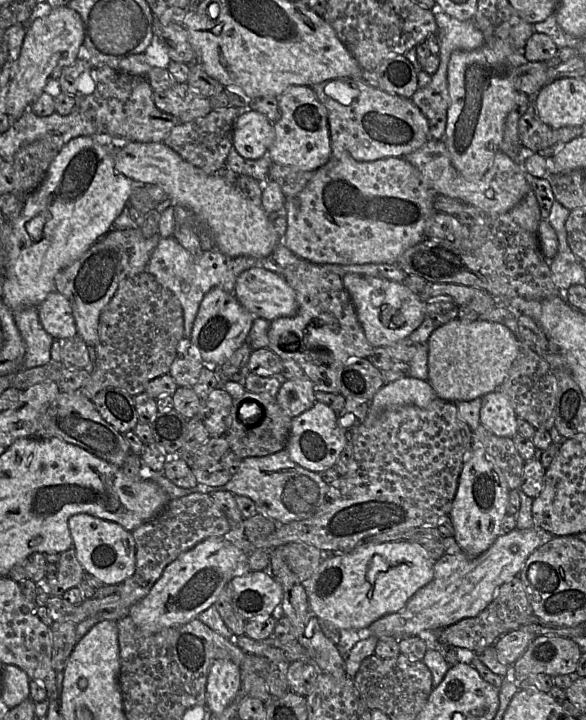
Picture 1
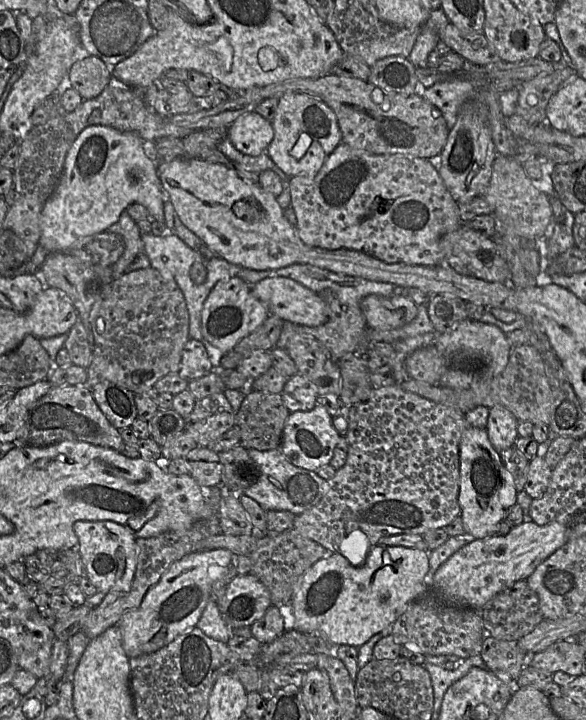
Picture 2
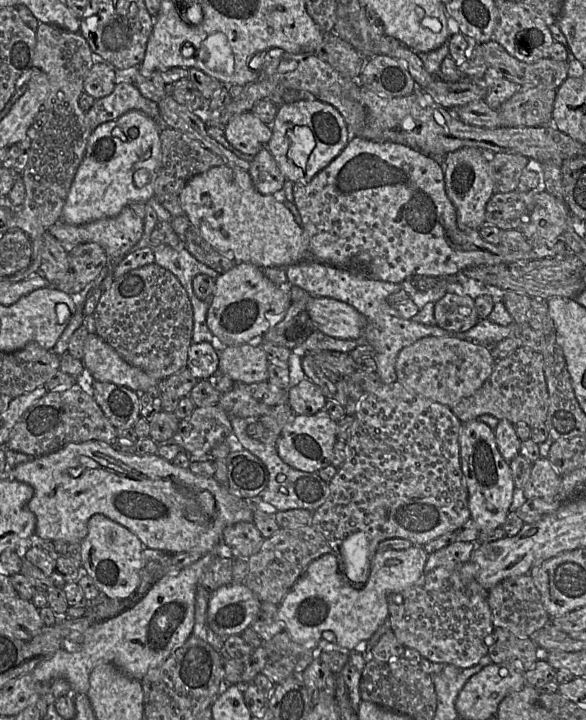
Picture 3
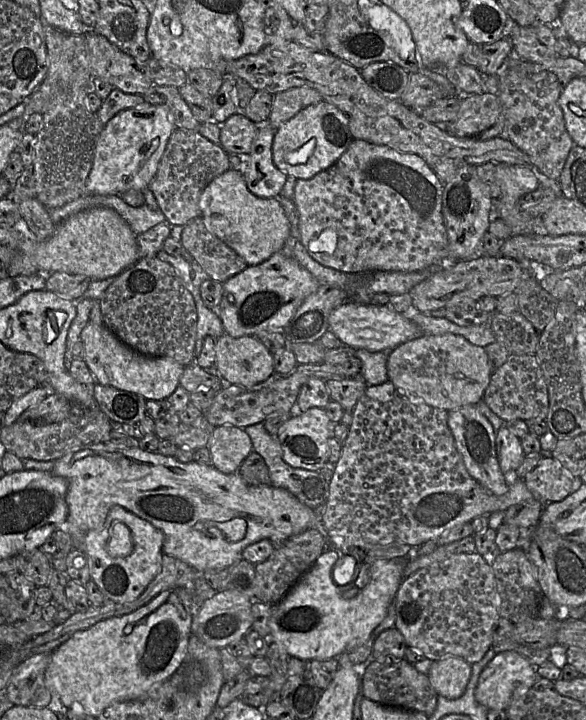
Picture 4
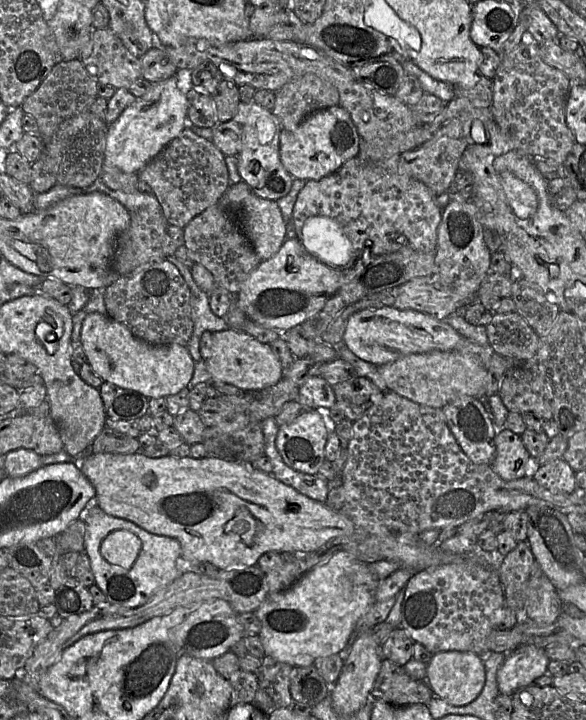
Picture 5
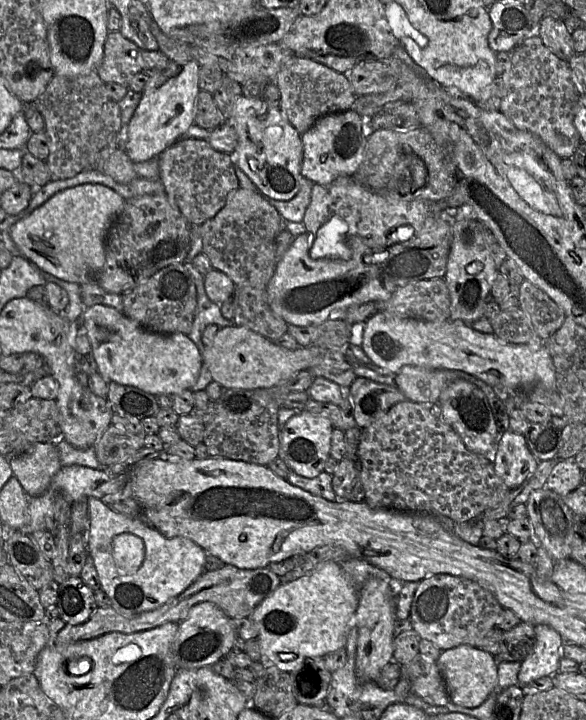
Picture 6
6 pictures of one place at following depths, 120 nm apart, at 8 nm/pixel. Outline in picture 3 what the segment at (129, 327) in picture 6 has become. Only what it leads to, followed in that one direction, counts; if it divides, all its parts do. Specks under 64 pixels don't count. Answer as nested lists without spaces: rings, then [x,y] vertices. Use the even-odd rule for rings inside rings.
[[[96,333],[85,340],[83,363],[96,381],[110,382],[138,393],[156,391],[161,380],[154,379],[142,369],[127,363]]]

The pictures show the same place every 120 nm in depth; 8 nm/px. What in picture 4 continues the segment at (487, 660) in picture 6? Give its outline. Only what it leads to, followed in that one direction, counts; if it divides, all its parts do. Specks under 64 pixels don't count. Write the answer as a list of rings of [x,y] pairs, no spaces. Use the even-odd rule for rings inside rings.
[[[456,656],[433,661],[428,678],[436,693],[448,699],[461,697],[469,683],[472,665]]]

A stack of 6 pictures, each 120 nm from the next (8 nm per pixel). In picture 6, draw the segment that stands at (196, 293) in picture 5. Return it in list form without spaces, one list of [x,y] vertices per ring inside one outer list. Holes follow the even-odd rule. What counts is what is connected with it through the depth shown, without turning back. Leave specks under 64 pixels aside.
[[[185,261],[183,265],[192,276],[197,290],[197,307],[192,329],[188,336],[203,354],[205,351],[205,346],[201,339],[203,330],[207,325],[215,324],[220,328],[231,327],[235,325],[233,320],[227,320],[223,317],[220,305],[213,303],[208,298],[204,287],[204,276],[194,267],[190,261]]]

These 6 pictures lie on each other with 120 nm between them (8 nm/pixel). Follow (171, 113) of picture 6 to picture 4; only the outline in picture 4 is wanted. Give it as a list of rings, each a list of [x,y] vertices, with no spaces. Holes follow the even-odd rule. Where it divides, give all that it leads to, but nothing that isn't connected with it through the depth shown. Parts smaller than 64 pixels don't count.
[[[145,102],[116,114],[104,125],[98,138],[85,194],[121,196],[129,190],[142,192],[149,188],[175,128],[168,108],[162,105]]]

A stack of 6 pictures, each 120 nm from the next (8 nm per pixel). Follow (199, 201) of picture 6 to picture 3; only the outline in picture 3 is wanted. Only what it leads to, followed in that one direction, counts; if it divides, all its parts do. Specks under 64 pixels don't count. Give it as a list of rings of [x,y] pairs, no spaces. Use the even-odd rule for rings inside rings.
[[[171,127],[161,128],[160,140],[161,162],[154,196],[173,217],[185,216],[180,203],[182,189],[194,176],[213,167],[220,167],[225,162],[221,156],[205,148],[198,140]]]

